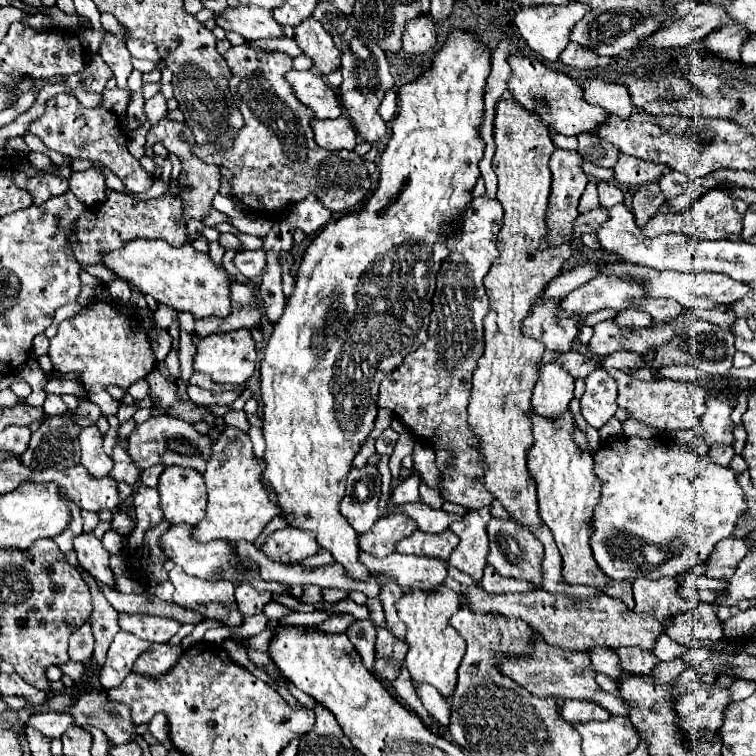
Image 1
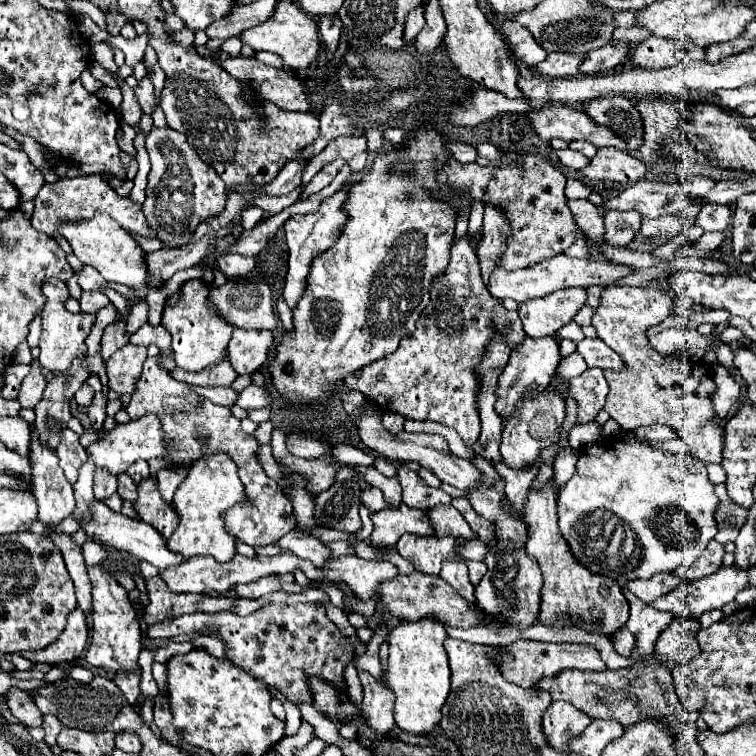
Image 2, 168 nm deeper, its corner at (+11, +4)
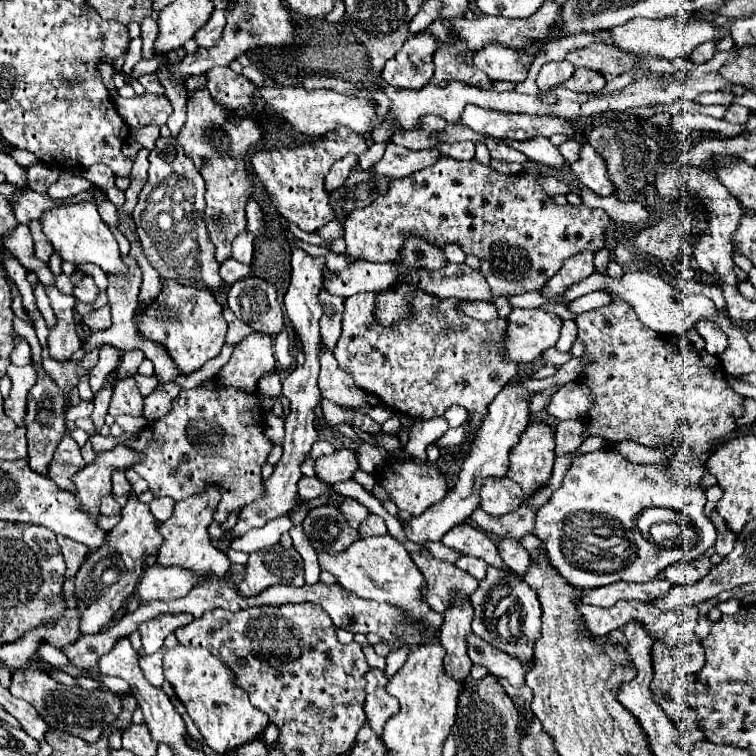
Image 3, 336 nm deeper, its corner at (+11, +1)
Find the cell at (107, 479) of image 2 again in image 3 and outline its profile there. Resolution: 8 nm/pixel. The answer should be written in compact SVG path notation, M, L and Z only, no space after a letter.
M113 495L101 499L101 515L111 517L111 515L119 515L119 511L121 511L121 507L119 507L119 503L113 499Z

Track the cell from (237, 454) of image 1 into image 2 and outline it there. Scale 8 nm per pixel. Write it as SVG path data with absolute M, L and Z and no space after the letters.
M225 452L203 456L193 462L189 476L177 488L173 506L181 518L179 526L167 540L169 550L181 552L185 558L193 556L213 556L219 562L227 562L235 556L237 538L225 530L223 514L235 504L249 504L243 484L237 476L237 466Z

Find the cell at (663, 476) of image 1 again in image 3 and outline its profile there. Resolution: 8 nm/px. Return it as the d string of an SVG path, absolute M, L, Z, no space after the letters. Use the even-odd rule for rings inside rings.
M599 449L587 455L579 455L573 459L569 465L565 479L557 491L553 491L551 499L537 511L533 535L545 545L545 551L549 555L551 567L567 579L569 585L577 589L587 589L587 587L597 587L597 585L609 585L617 581L651 581L655 579L661 569L685 561L685 559L695 559L699 553L705 549L713 547L717 529L703 515L705 507L705 491L699 485L693 487L677 487L669 481L667 477L669 467L665 465L637 465L621 457L619 453L611 449ZM647 507L667 507L675 509L681 515L689 517L689 543L655 543L653 539L643 537L643 533L637 527L637 517L641 515L641 509Z

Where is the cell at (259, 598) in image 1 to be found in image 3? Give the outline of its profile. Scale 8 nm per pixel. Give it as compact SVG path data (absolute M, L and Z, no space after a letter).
M281 545L265 547L251 553L245 565L245 577L239 585L241 593L255 595L279 583L297 587L305 585L301 555L293 547L283 549Z

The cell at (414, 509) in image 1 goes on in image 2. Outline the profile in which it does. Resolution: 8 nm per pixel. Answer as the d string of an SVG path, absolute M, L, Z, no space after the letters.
M437 506L427 510L427 518L433 526L435 536L463 536L463 538L473 538L473 530L465 522L459 510L453 506Z

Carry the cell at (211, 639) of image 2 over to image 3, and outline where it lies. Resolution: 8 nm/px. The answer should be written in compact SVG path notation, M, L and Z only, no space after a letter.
M165 646L161 647L157 652L140 657L139 666L144 672L147 680L155 687L161 687L163 682L165 681L165 677L163 675L163 652L165 652L167 648Z

